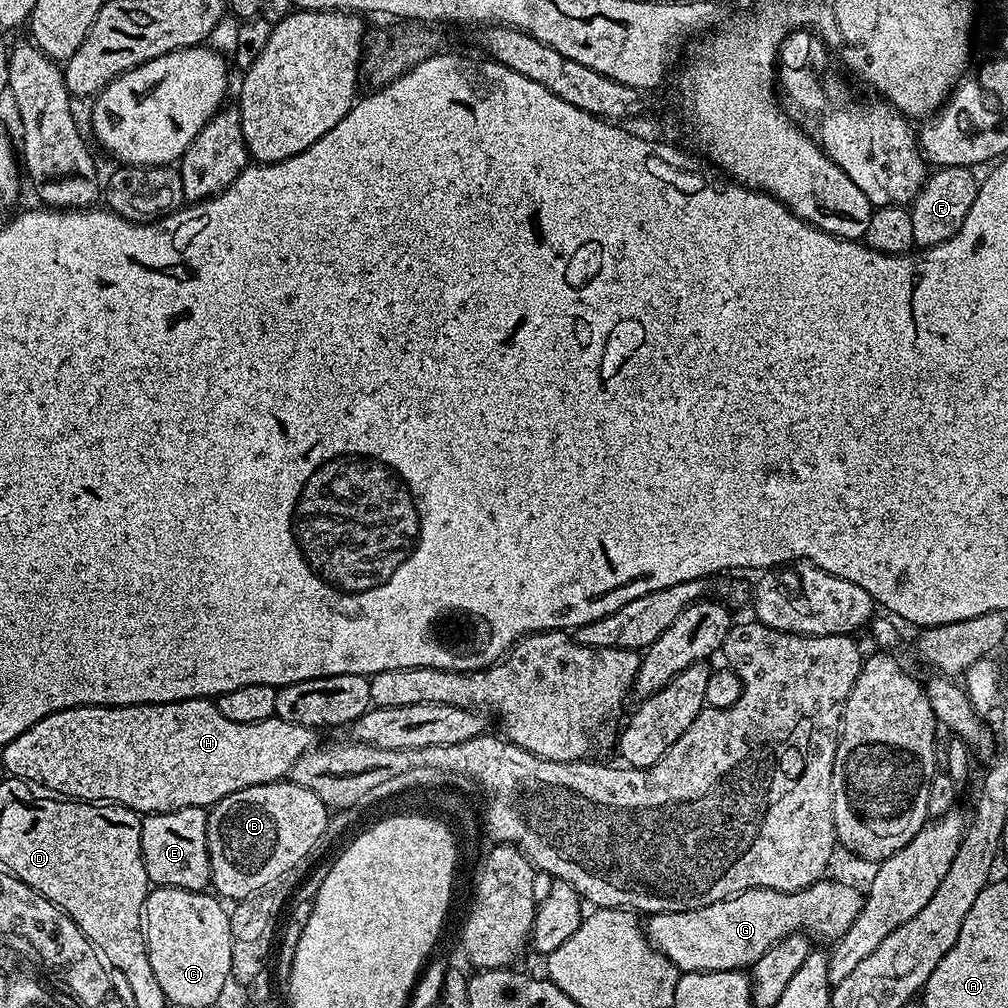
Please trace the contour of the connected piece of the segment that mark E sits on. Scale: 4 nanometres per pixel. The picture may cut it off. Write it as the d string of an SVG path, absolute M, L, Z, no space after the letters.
M183 808L173 812L153 812L140 822L140 845L149 881L156 886L205 891L211 885L208 857L208 812L202 808Z

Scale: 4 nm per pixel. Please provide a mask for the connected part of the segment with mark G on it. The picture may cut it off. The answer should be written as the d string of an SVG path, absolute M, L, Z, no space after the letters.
M831 878L819 880L801 892L748 888L737 896L689 912L657 912L646 920L646 935L671 964L685 972L735 972L752 965L782 938L792 932L821 936L835 942L850 930L862 907L861 889Z

